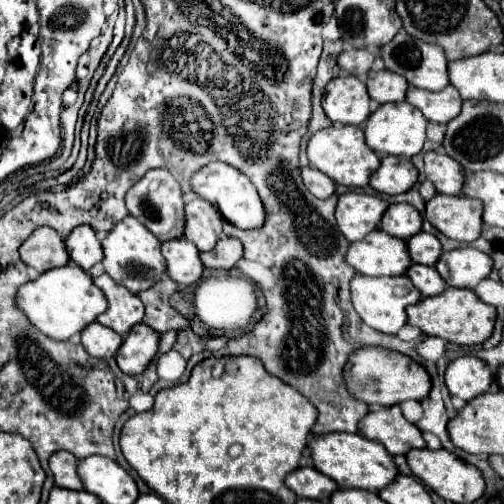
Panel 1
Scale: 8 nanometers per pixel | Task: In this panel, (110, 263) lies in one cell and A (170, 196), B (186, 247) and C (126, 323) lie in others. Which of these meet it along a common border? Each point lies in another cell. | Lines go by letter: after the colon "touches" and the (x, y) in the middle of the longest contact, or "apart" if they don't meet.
A: touches (146, 227)
B: touches (164, 258)
C: touches (120, 284)

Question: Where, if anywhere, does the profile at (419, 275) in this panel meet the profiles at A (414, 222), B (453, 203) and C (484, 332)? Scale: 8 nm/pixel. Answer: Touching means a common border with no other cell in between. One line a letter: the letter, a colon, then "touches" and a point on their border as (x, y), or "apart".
A: apart
B: apart
C: touches (437, 294)

